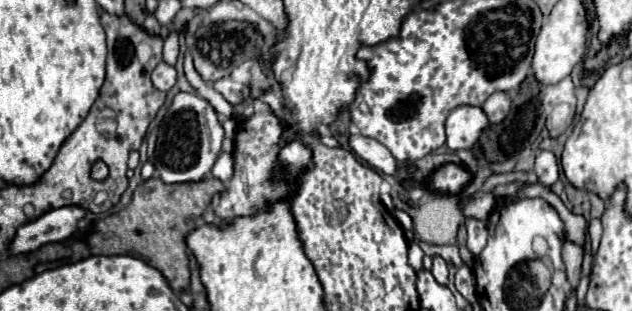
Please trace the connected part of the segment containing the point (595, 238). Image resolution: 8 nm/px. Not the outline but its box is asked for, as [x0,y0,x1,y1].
[588,219,603,255]

